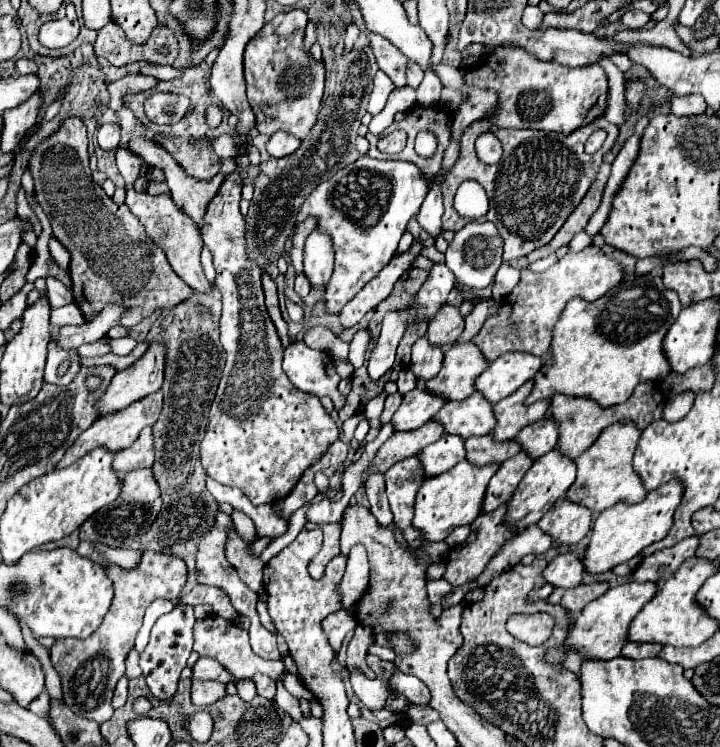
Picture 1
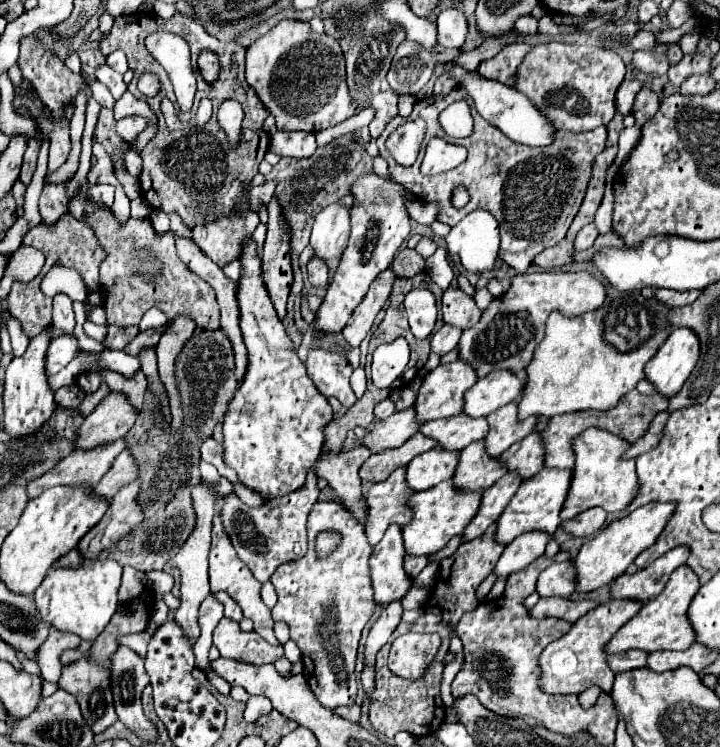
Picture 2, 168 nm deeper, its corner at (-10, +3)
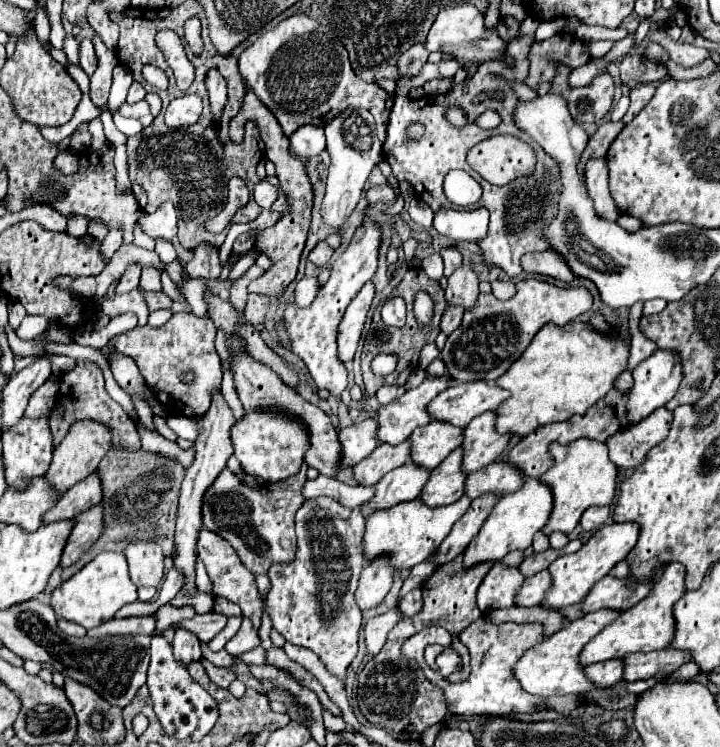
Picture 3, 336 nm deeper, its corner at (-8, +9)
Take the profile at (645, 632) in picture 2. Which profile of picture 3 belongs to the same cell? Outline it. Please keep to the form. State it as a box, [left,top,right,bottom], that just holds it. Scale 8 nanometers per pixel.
[581,563,685,665]

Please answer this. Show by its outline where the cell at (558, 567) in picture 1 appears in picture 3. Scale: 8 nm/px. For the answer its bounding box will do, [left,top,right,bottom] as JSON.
[517,569,553,607]

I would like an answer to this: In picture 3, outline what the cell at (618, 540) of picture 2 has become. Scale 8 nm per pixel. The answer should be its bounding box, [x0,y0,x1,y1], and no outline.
[543,521,639,609]

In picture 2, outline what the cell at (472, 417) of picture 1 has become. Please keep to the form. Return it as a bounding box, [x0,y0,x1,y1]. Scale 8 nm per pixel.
[419,413,489,451]

